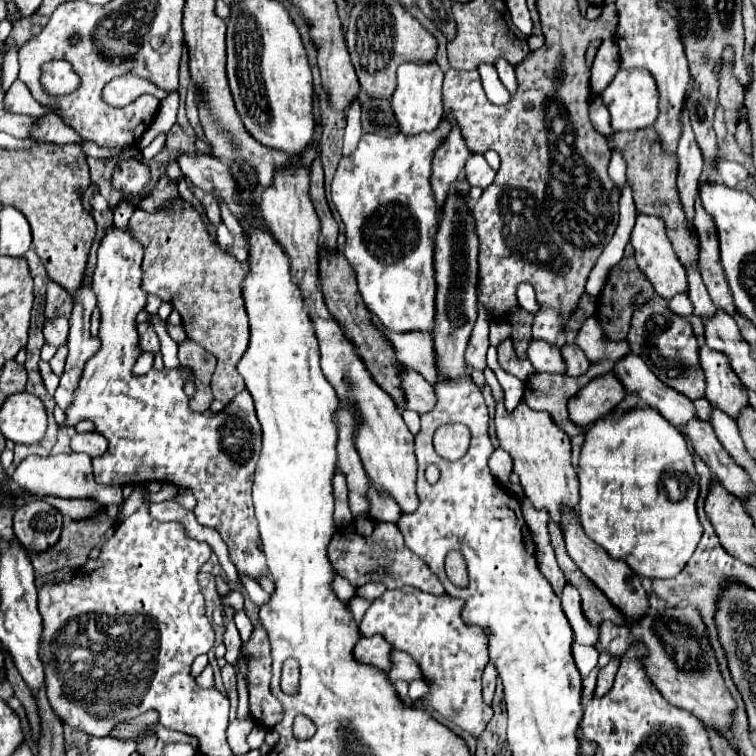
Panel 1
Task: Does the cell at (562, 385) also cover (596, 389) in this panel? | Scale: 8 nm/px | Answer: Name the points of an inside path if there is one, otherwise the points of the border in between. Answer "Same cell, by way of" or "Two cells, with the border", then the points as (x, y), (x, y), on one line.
Two cells, with the border (584, 431), (578, 425), (573, 424), (572, 419), (568, 417), (568, 401), (578, 391), (581, 391), (581, 388), (589, 384), (591, 380), (612, 372)

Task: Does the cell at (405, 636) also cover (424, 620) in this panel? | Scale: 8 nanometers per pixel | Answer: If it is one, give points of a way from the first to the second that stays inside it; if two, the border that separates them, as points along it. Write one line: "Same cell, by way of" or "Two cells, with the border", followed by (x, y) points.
Same cell, by way of (415, 638)

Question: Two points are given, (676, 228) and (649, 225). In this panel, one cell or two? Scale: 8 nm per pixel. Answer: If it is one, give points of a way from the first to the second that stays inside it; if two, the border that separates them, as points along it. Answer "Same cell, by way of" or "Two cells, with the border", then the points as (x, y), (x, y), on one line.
Two cells, with the border (638, 213), (658, 216), (664, 220), (666, 233), (671, 241), (673, 250), (677, 253), (681, 264), (686, 267)

